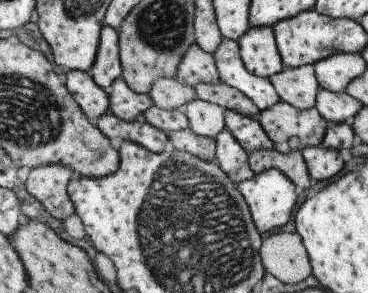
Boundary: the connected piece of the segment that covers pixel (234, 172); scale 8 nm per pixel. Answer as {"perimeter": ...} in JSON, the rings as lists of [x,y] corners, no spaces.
{"perimeter":[[[224,129],[215,141],[215,162],[234,184],[238,185],[254,175],[249,165],[249,155],[240,147],[240,143],[230,131]]]}

